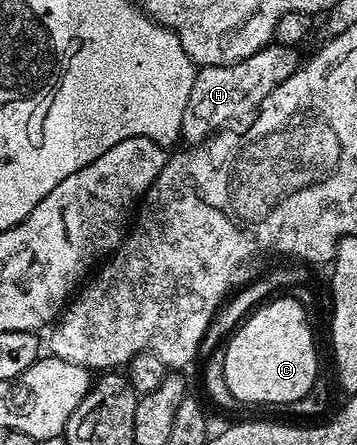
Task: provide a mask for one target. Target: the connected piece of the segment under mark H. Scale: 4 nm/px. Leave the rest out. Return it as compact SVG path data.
M270 45L251 53L243 61L231 65L211 65L200 68L194 74L191 97L187 97L187 109L181 122L181 139L189 145L205 142L222 129L233 125L236 119L252 116L261 103L299 66L297 47Z

